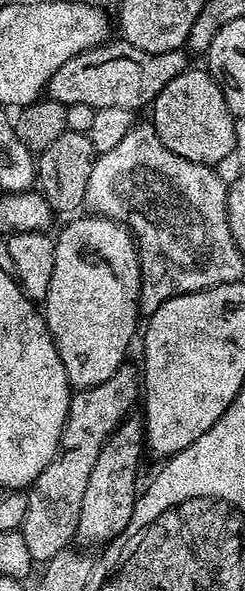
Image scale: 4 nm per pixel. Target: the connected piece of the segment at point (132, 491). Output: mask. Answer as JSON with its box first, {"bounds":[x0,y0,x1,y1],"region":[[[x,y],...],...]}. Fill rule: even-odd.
{"bounds":[76,417,146,544],"region":[[[129,417],[120,422],[120,427],[102,445],[90,481],[86,481],[86,493],[82,496],[82,509],[78,513],[76,539],[84,543],[107,544],[130,525],[130,517],[136,508],[136,474],[140,471],[140,453],[146,449],[144,421],[140,417]]]}

